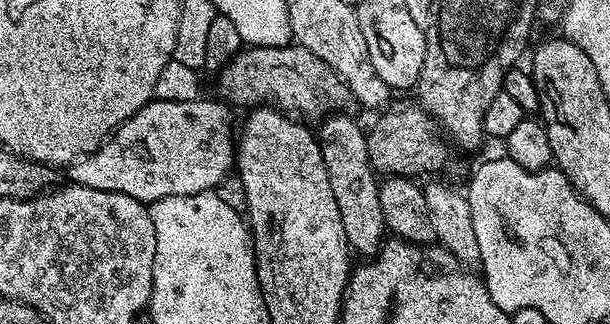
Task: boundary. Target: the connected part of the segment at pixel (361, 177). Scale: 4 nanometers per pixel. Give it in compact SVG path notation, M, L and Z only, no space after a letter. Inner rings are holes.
M344 114L329 115L319 125L320 153L326 162L326 174L330 178L330 190L334 190L334 202L338 202L338 218L342 218L342 230L346 230L348 247L353 253L361 252L364 258L372 258L379 253L386 240L380 184L368 158L365 129L360 129L350 117L340 115Z

